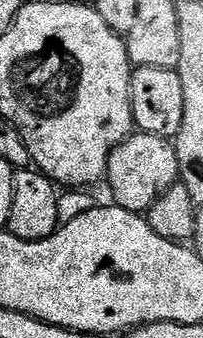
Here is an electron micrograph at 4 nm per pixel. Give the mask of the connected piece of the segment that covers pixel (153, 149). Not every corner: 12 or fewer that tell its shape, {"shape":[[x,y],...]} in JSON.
{"shape":[[135,132],[104,178],[113,204],[139,215],[178,180],[165,137]]}

